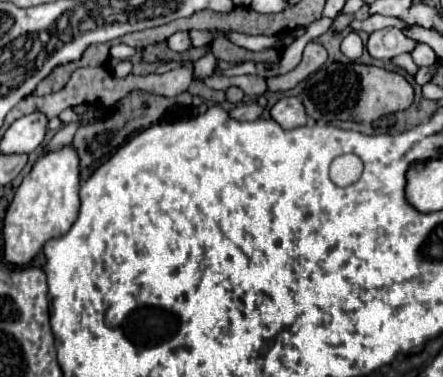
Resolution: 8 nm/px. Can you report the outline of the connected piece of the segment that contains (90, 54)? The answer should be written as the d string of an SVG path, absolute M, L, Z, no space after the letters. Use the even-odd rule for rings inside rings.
M111 42L89 46L85 50L83 58L79 60L79 64L83 64L83 66L101 66L107 60L107 56L109 56L109 48L111 48Z

